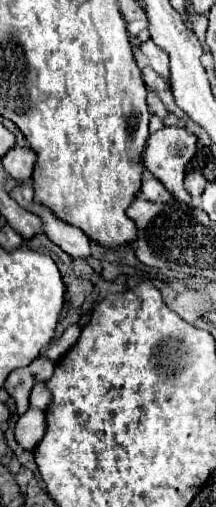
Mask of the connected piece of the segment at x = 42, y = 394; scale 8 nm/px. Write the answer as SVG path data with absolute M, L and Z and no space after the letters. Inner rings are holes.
M38 383L38 385L30 391L30 407L36 407L36 409L46 411L46 407L50 405L50 401L52 401L52 395L50 395L50 391L46 389L44 383Z

